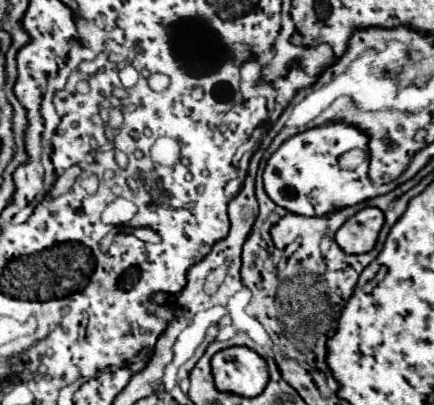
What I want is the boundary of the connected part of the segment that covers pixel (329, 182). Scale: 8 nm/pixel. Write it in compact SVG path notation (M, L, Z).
M344 122L326 124L292 136L270 156L264 168L266 194L274 204L282 206L292 214L326 216L340 208L354 206L380 194L386 194L398 186L398 182L382 186L370 182L368 162L362 162L356 170L340 170L338 158L352 148L368 148L368 136Z

